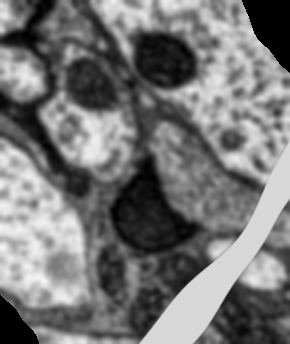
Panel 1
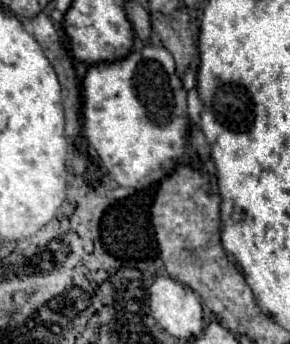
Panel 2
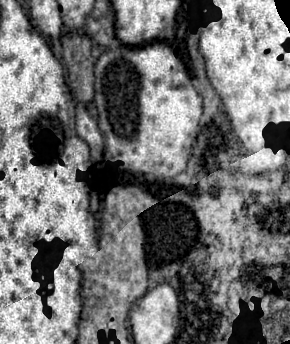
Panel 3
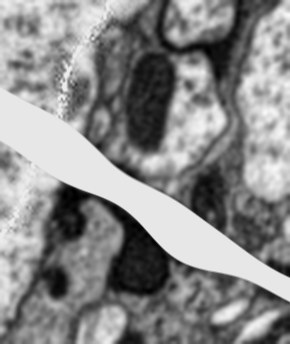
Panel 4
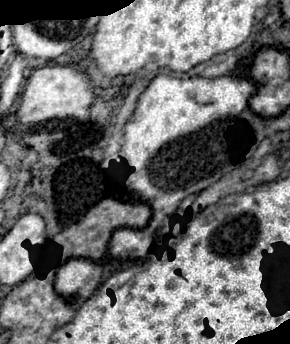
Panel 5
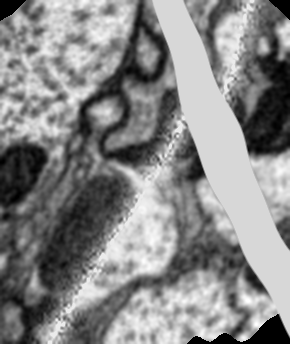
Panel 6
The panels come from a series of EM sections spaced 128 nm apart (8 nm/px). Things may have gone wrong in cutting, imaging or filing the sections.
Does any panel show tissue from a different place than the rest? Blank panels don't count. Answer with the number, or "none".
none

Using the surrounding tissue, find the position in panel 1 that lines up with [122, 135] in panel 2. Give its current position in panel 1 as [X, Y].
[92, 147]

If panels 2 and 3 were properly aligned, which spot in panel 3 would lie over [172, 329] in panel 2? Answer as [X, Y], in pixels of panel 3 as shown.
[168, 335]

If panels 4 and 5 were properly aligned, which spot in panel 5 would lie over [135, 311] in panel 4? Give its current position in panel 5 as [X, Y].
[36, 200]

